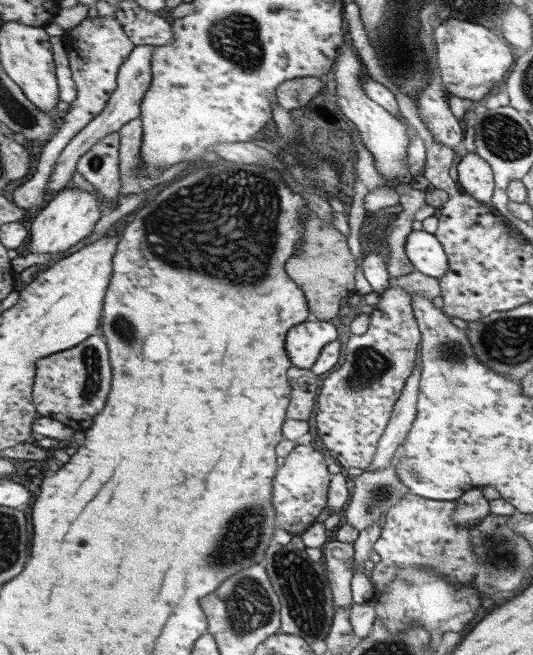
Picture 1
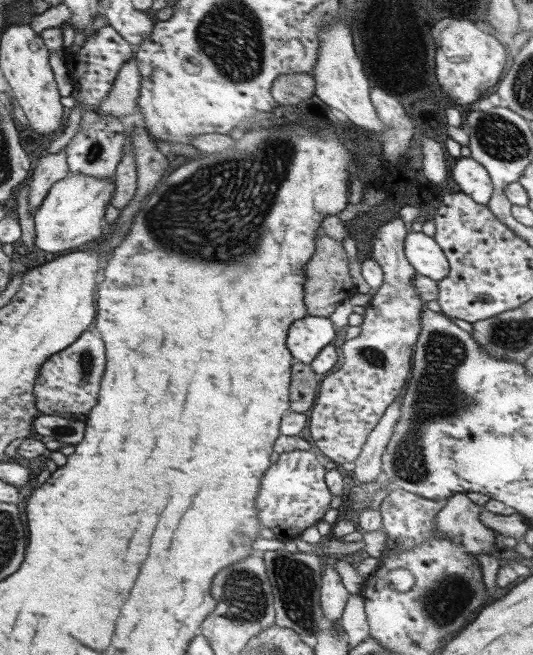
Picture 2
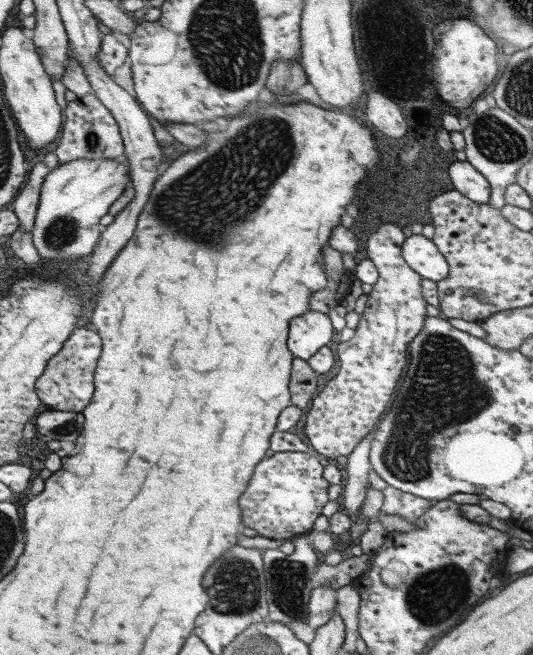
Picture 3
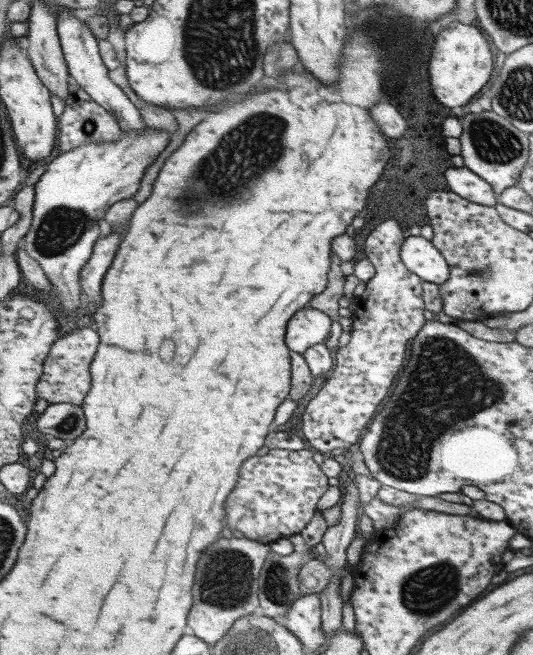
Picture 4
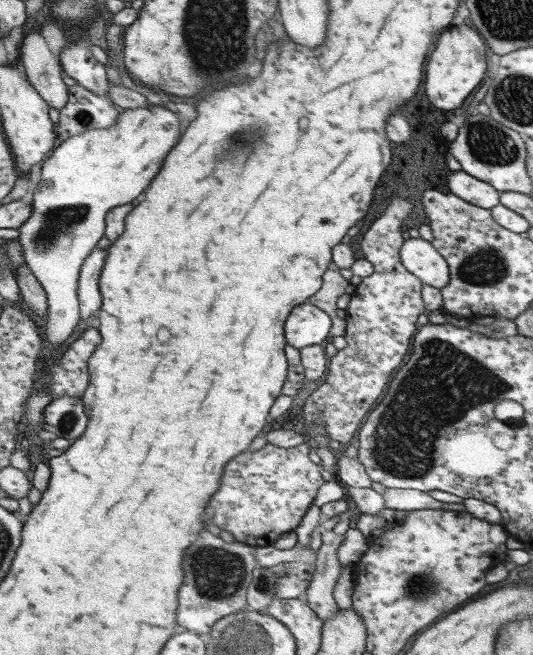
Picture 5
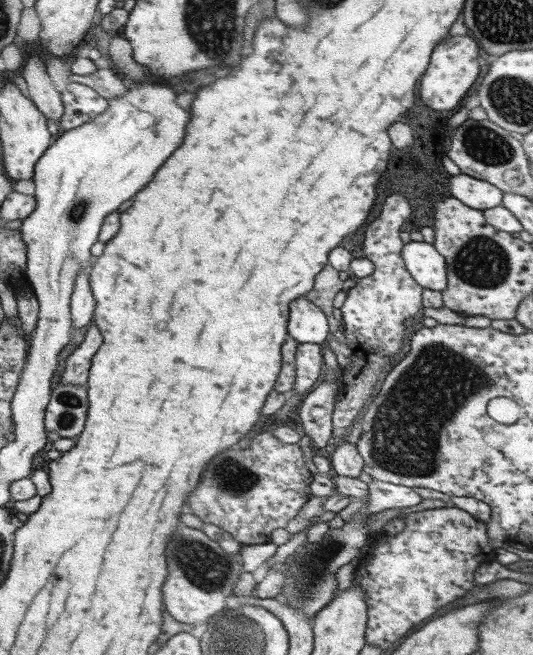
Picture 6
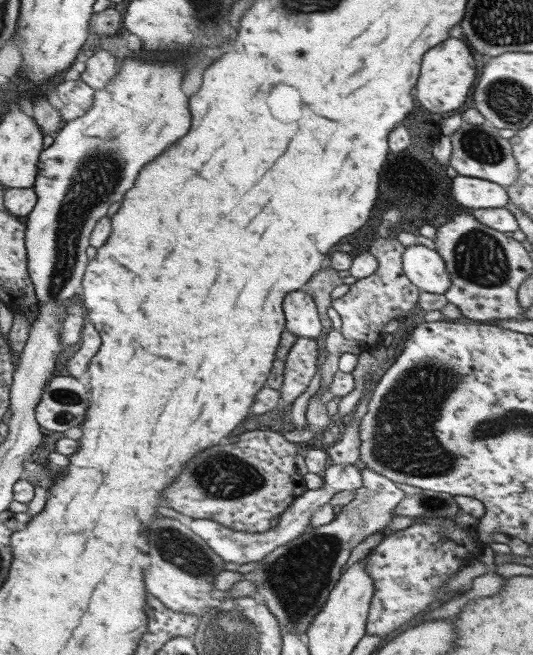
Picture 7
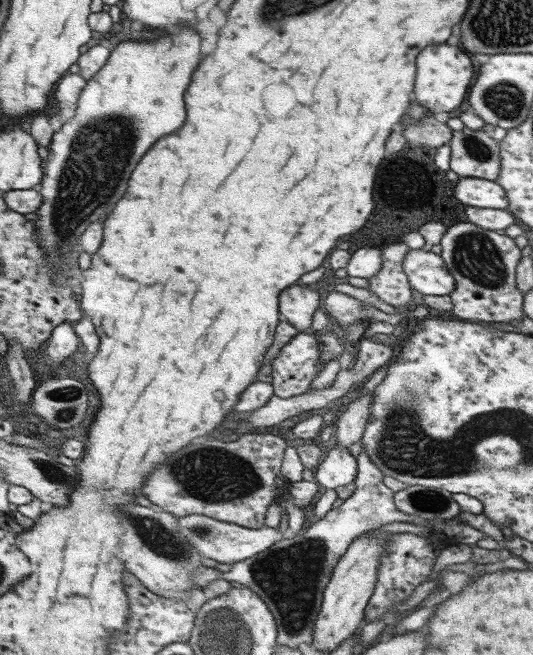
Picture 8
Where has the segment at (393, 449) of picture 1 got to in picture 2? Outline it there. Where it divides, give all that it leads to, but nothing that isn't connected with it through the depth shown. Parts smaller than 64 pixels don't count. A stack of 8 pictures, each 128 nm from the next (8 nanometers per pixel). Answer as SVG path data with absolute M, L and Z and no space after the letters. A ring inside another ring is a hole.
M399 396L387 405L387 410L384 410L381 420L378 420L375 428L367 434L361 452L353 461L355 465L352 471L353 480L356 484L375 481L381 476L381 455L391 439L393 427L400 419L401 398L402 396Z

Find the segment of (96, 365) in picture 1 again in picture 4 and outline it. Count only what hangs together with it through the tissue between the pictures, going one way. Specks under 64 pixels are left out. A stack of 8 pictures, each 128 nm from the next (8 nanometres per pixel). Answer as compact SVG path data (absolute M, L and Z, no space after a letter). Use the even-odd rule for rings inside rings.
M83 327L83 330L75 330L61 337L51 349L50 355L44 364L44 373L39 379L39 398L49 403L59 404L70 402L82 406L88 392L91 390L92 374L90 371L99 348L99 334L93 328Z

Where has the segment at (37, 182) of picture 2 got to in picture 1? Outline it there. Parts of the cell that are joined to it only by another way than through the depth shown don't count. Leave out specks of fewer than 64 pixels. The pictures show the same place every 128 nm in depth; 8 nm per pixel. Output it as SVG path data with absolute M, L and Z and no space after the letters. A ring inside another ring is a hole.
M136 46L129 58L123 63L118 76L118 88L113 92L108 105L100 115L93 119L73 140L67 145L62 156L58 158L56 167L51 175L48 189L53 192L60 192L71 184L71 178L78 170L77 165L81 157L93 148L102 138L109 136L112 132L118 132L131 120L142 116L142 102L145 94L151 89L153 82L154 50L156 46Z

